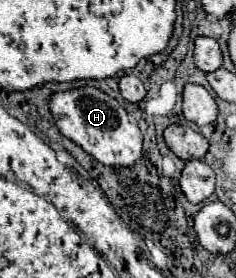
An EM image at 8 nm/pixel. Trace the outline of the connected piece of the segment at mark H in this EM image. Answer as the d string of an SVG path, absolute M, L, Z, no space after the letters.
M91 86L75 88L53 94L49 108L59 132L81 146L97 162L105 166L133 166L143 156L141 130L135 118L131 118L113 96Z

